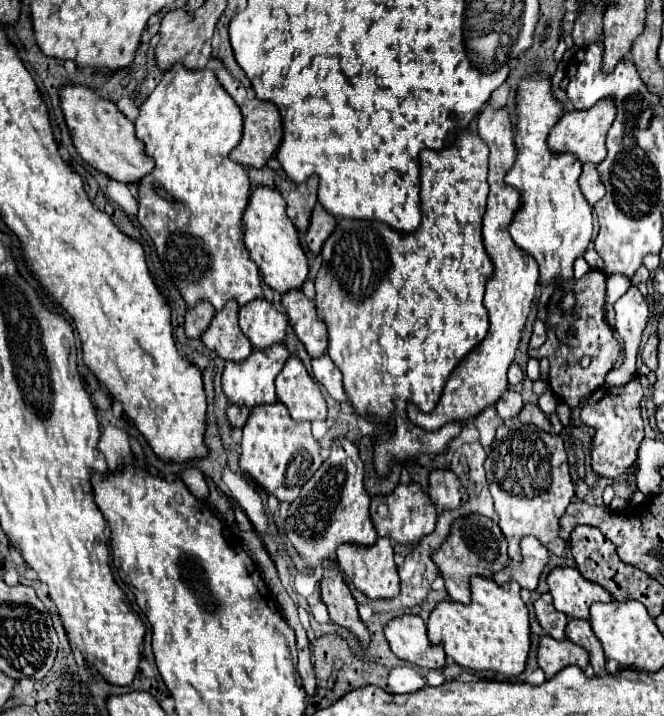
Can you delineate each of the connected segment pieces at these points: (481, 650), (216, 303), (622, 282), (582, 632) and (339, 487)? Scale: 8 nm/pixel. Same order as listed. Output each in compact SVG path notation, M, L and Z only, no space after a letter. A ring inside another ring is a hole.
M485 577L471 579L471 603L461 605L457 601L439 603L427 621L427 635L433 645L443 645L445 653L461 667L477 671L495 671L509 677L523 673L531 647L529 611L519 595L517 581L509 581L499 587Z
M175 65L171 71L167 71L155 91L139 107L135 129L137 137L145 143L145 155L155 161L153 171L137 185L137 219L153 239L161 265L177 285L187 307L193 307L199 301L207 301L215 307L215 311L221 311L231 299L237 301L239 307L253 299L261 299L261 275L245 249L241 231L241 215L249 201L251 181L245 169L229 159L231 149L235 149L241 141L243 117L237 103L219 85L213 69L187 71L183 65ZM155 183L159 183L171 199L161 197L155 191Z
M613 275L613 277L607 277L607 303L613 305L623 293L625 289L629 289L629 281L619 277L619 275Z
M569 619L569 623L567 623L567 639L589 651L591 667L595 669L595 675L605 673L603 647L601 647L599 639L595 637L589 621L585 621L585 619Z
M345 437L335 439L333 447L331 447L331 457L327 461L323 461L319 471L307 481L307 485L303 485L301 497L297 497L289 505L289 517L285 521L285 535L293 543L299 557L305 561L305 565L309 569L315 569L325 559L331 559L339 545L351 543L351 545L359 545L359 547L371 547L377 541L377 531L369 519L369 501L371 499L369 499L367 491L363 489L363 461L359 459L357 445L347 441Z

